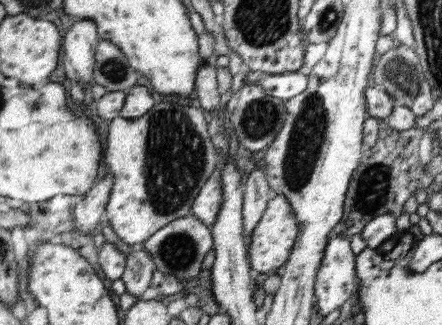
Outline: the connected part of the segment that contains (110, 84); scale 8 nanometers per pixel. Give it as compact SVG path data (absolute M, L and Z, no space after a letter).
M109 40L98 43L93 70L93 83L103 85L107 92L127 91L137 86L141 74L130 66L127 56Z

